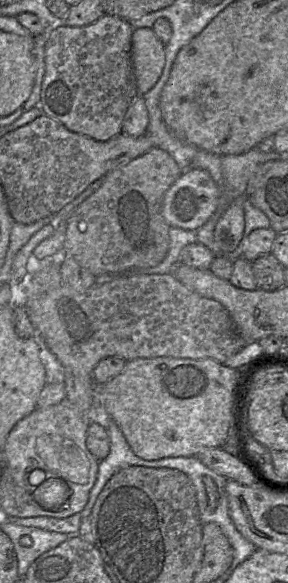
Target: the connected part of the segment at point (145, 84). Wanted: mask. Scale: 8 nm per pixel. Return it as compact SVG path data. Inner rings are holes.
M134 29L131 60L138 93L144 95L156 84L165 65L165 44L153 29Z

